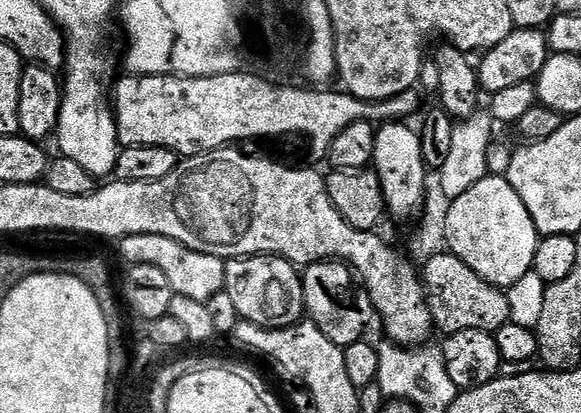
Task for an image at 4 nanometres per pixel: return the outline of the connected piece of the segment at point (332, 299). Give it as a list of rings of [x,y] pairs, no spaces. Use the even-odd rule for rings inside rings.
[[[335,259],[316,261],[303,270],[302,280],[307,320],[313,321],[318,331],[330,339],[330,343],[343,347],[361,340],[367,334],[364,332],[367,331],[368,324],[374,321],[372,301],[367,292],[358,287],[353,270],[345,262]]]

